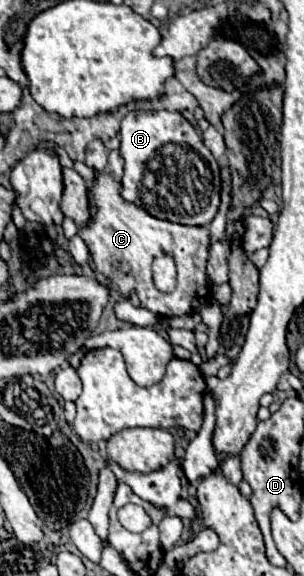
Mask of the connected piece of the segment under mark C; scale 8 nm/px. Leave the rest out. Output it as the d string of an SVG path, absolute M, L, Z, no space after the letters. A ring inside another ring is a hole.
M96 173L94 181L88 187L88 201L90 207L96 209L96 213L90 217L88 225L78 229L78 235L90 249L94 269L116 285L120 297L130 299L130 293L136 293L142 305L160 317L194 313L210 299L206 281L210 237L206 227L180 225L144 213L140 205L124 201L124 197L120 195L120 183L110 173ZM160 253L172 253L176 257L178 283L172 293L158 291L152 281L152 261Z

